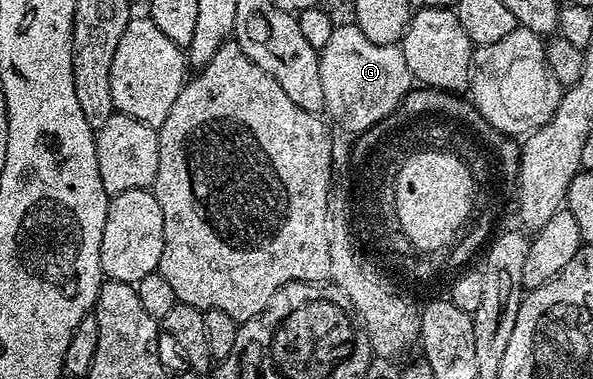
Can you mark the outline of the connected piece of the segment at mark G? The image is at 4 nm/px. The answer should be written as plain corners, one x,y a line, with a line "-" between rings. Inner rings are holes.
351,24
350,26
338,26
333,28
330,34
329,41
326,42
324,48
319,49
320,53
320,73
322,74
322,94
324,95
324,112
330,117
332,115
331,123
333,125
341,124
346,131
352,132
351,134
359,134
366,131
368,128
378,123
380,119
386,118
392,111
394,111
402,103
403,98
408,92
414,88
414,81
412,78
412,71
410,66
406,66
406,58
404,57
403,47
396,44
379,44
378,42
370,42
370,38
366,38
366,34
362,34
362,30
357,24

